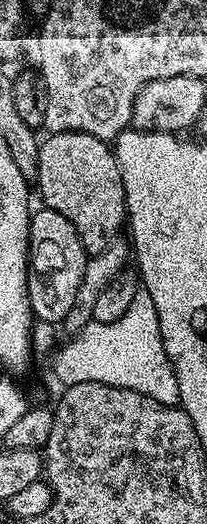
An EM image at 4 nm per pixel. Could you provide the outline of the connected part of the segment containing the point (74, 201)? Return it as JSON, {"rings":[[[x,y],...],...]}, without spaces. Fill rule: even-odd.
{"rings":[[[55,131],[45,137],[47,139],[43,138],[38,144],[37,194],[38,191],[42,194],[41,202],[45,206],[51,207],[53,211],[72,221],[72,229],[76,229],[87,256],[100,254],[119,238],[118,230],[121,227],[123,230],[126,219],[126,194],[111,144],[88,133],[75,131]]]}

